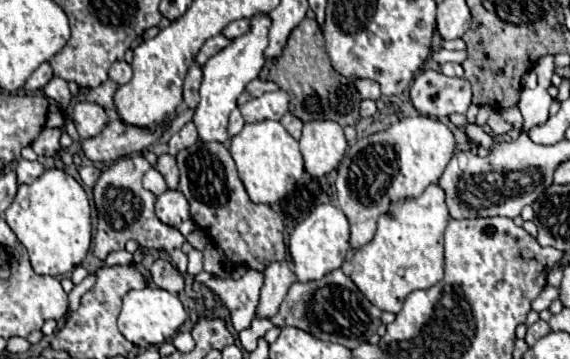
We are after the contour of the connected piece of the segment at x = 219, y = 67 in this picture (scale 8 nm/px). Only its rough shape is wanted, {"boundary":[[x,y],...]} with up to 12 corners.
{"boundary":[[269,16],[203,66],[193,114],[201,142],[229,140],[227,122],[265,64]]}

